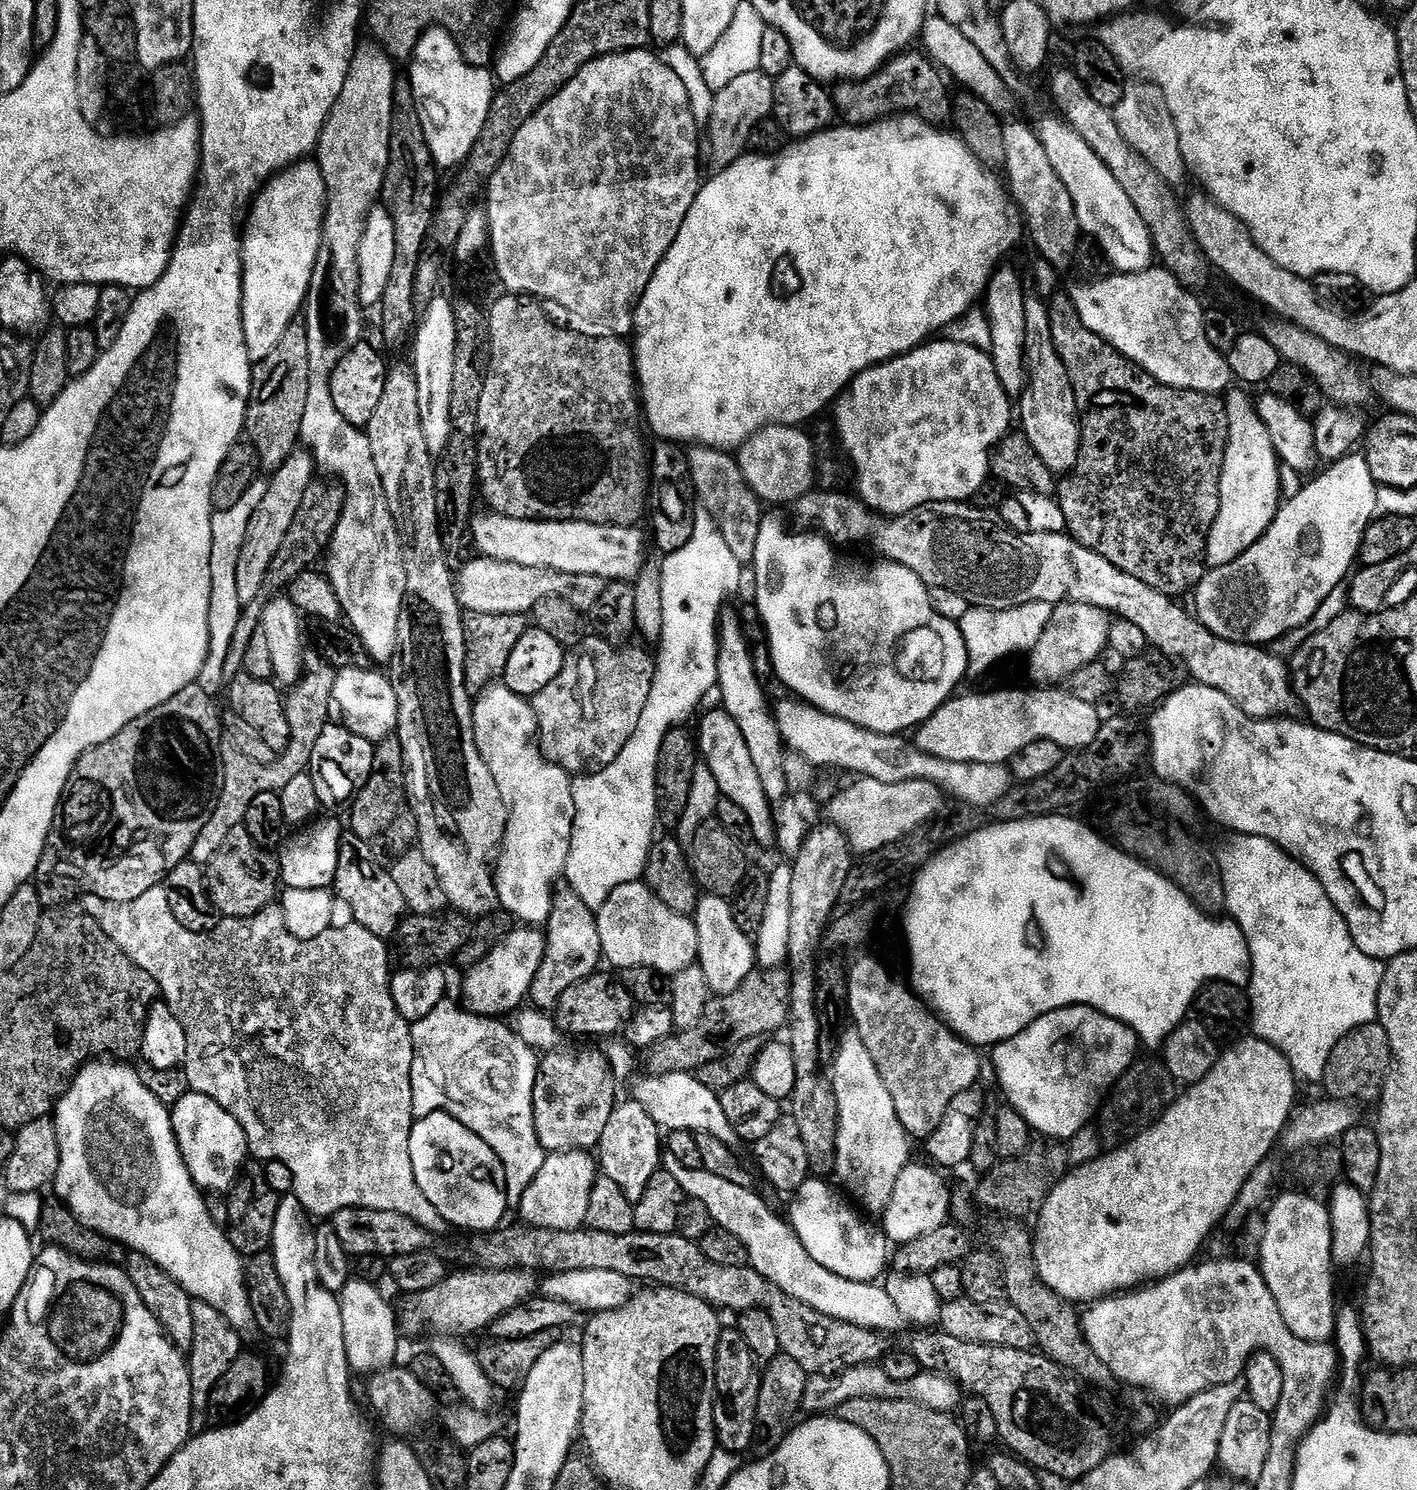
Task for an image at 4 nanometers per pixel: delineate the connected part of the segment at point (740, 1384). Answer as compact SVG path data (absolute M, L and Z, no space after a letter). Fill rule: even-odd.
M739 1330L721 1331L716 1347L716 1404L713 1418L716 1423L716 1442L728 1452L747 1453L755 1438L755 1410L758 1406L762 1368L756 1355L746 1346L744 1333Z

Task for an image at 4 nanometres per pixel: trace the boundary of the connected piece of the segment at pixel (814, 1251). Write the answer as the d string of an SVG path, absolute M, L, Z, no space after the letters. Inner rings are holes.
M809 1178L794 1193L795 1199L800 1201L792 1208L791 1228L801 1240L806 1253L826 1270L830 1270L831 1274L862 1284L879 1281L890 1264L888 1237L879 1227L871 1228L867 1224L869 1221L843 1195L840 1197L828 1183L824 1178Z

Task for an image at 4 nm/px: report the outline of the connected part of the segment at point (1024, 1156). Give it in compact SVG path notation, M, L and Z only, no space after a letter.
M1040 1138L1033 1141L1027 1151L1003 1159L994 1170L985 1173L974 1190L974 1198L983 1209L990 1208L988 1210L993 1213L1024 1220L1039 1213L1052 1192L1052 1186L1060 1183L1071 1168L1067 1143Z

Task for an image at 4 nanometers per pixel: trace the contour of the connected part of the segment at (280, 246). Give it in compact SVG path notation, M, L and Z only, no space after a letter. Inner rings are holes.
M297 162L268 181L255 197L252 212L252 241L243 245L244 254L244 333L249 356L256 358L275 346L283 332L298 316L308 296L312 275L316 272L316 259L322 250L322 233L326 207L325 180L315 163Z

